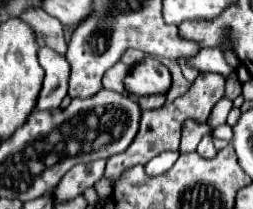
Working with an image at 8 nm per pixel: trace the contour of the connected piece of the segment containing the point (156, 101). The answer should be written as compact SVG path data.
M148 95L148 97L140 97L138 105L140 109L158 109L162 107L166 101L166 95Z

